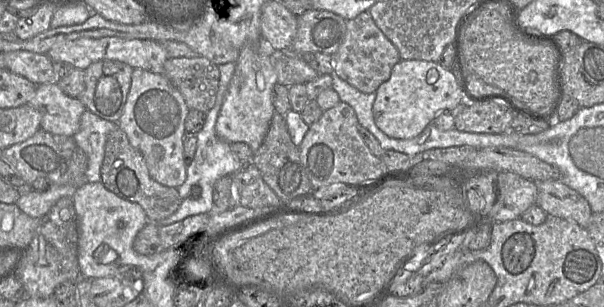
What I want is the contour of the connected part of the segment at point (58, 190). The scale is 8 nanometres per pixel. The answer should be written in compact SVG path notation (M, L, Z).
M52 185L48 190L21 195L16 205L33 218L43 218L51 207L63 197L72 197L77 187L71 185Z

